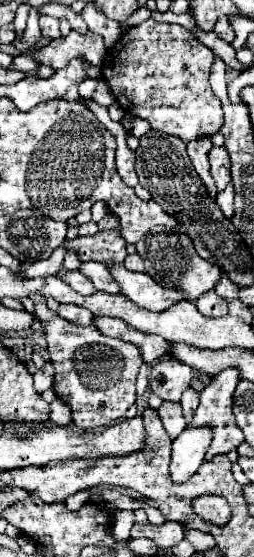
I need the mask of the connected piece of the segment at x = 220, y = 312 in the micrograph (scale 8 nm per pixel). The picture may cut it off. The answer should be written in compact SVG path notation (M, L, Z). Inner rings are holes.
M208 291L208 293L200 295L198 301L196 301L196 307L206 317L226 317L228 315L226 299L218 297L214 291Z

